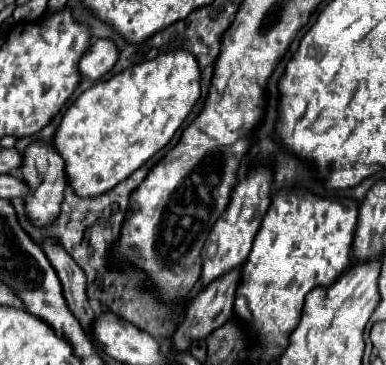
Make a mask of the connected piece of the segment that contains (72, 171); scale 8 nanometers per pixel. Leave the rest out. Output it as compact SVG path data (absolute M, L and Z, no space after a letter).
M170 51L158 55L156 59L132 65L122 73L110 77L108 81L100 81L84 91L62 117L62 123L54 137L54 147L66 161L66 173L74 191L80 197L94 197L110 191L114 185L124 181L174 137L198 99L200 67L196 67L196 57L188 51Z

